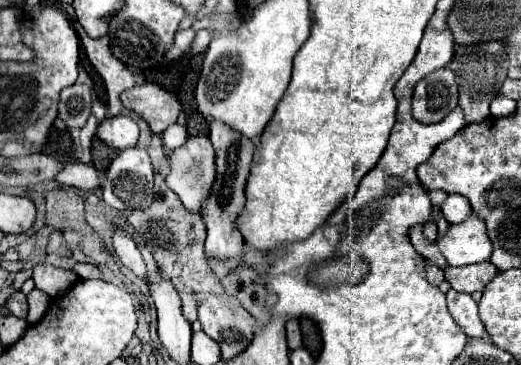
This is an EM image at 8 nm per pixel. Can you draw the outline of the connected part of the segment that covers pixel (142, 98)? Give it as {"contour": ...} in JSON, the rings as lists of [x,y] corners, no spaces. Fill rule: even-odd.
{"contour":[[[142,84],[122,94],[124,106],[142,114],[156,134],[162,134],[182,114],[180,100],[158,84]]]}

